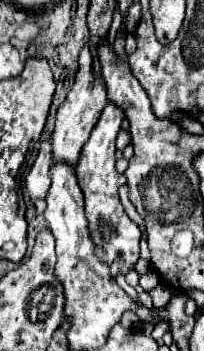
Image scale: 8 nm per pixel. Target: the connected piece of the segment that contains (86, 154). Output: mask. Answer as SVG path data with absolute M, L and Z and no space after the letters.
M108 102L96 128L90 134L90 140L86 142L86 146L82 150L82 158L76 168L78 184L82 188L84 202L86 202L86 218L90 222L92 240L98 246L100 258L104 258L104 262L108 262L112 276L116 276L118 272L126 272L140 258L138 256L140 228L136 226L136 222L132 222L128 218L128 214L124 212L124 206L118 198L118 188L126 182L126 176L116 172L116 138L118 138L118 132L122 130L124 120L126 120L126 112L120 106L116 106L114 102Z

